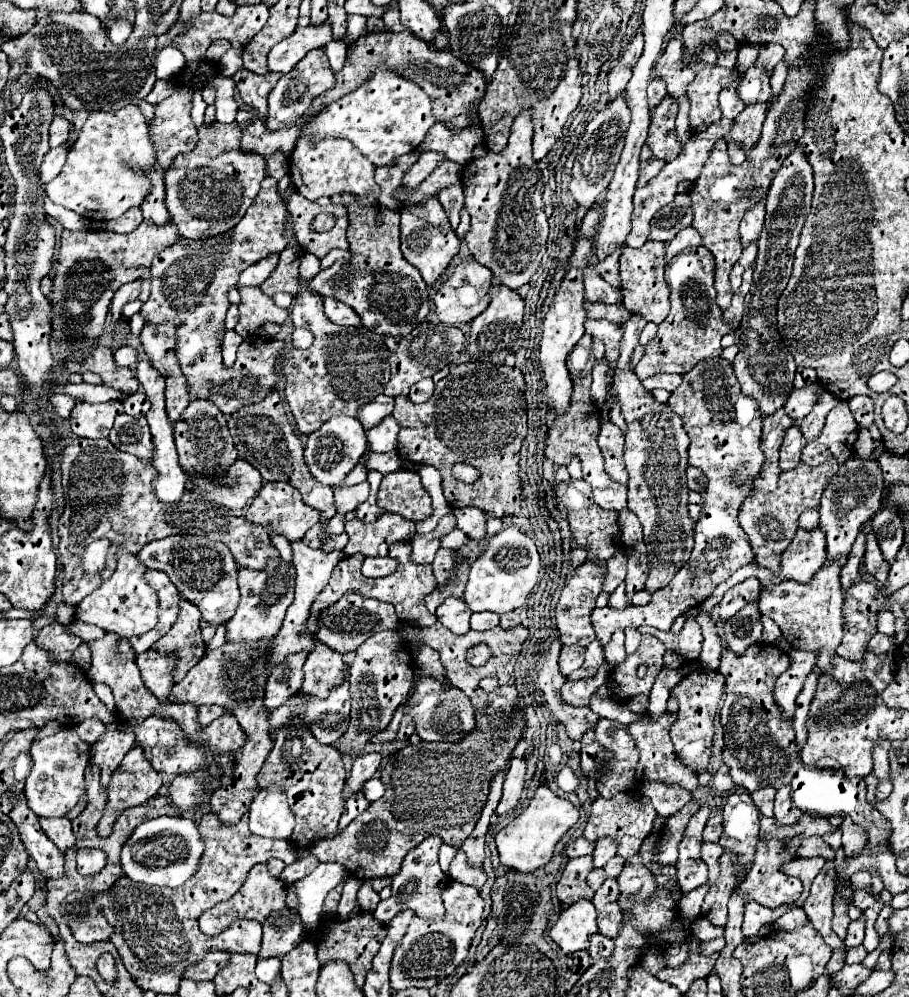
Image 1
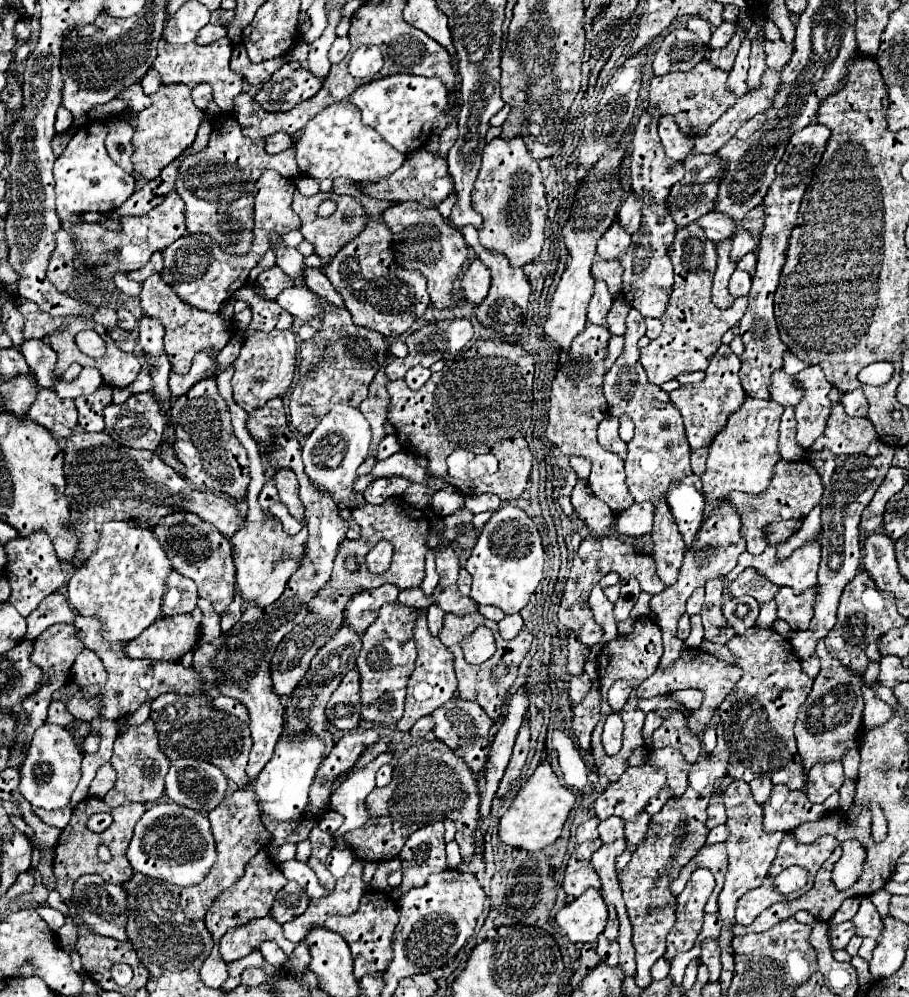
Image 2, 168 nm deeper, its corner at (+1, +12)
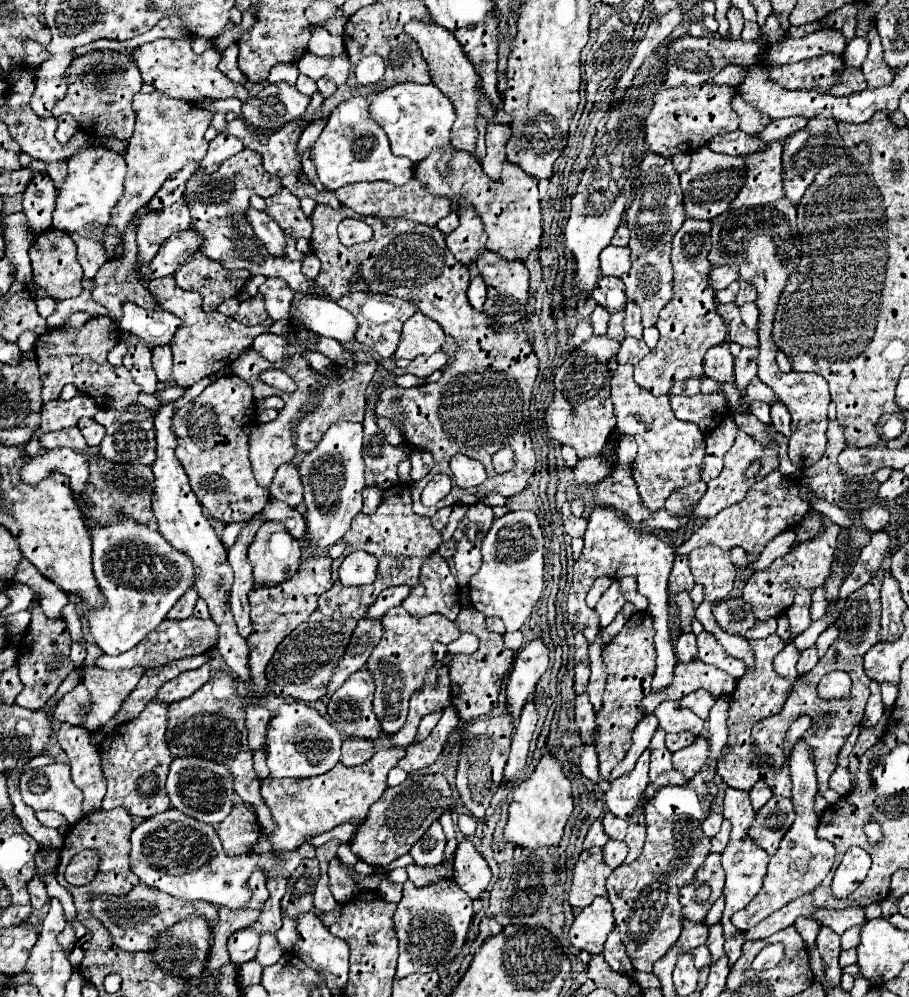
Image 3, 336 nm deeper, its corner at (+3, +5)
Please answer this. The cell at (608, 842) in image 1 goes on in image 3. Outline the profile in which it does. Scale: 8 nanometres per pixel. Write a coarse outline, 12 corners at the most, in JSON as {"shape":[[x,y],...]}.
{"shape":[[611,812],[603,816],[603,826],[609,838],[623,840],[627,822]]}

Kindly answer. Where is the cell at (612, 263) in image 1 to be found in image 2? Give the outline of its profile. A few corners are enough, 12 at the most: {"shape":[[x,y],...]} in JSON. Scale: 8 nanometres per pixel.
{"shape":[[593,261],[595,279],[609,285],[611,295],[621,291],[623,267],[619,261]]}

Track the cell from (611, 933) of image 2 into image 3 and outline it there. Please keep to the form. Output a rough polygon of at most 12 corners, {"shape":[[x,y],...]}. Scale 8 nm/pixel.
{"shape":[[617,930],[605,942],[605,960],[613,972],[635,972]]}

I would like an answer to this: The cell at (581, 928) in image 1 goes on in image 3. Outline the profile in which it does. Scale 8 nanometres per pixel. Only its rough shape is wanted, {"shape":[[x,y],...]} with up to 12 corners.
{"shape":[[597,898],[569,930],[571,944],[601,954],[615,926],[613,906]]}

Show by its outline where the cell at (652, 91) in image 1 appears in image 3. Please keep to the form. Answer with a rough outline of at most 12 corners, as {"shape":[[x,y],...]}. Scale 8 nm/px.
{"shape":[[647,152],[627,208],[629,300],[655,326],[685,222],[671,158]]}

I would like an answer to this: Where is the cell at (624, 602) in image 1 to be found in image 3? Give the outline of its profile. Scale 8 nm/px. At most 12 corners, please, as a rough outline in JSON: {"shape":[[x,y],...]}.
{"shape":[[617,580],[597,602],[601,628],[609,626],[625,598]]}

